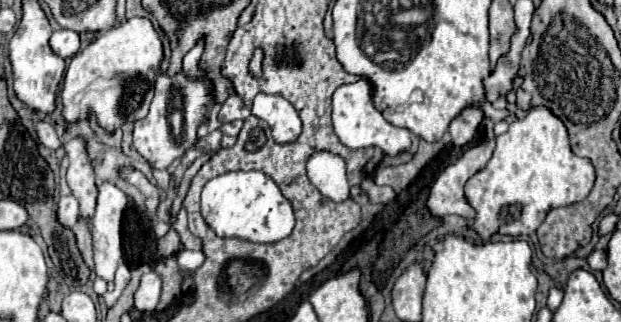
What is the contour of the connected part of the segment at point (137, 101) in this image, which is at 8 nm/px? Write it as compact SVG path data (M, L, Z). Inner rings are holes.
M130 18L110 28L70 60L62 88L64 118L76 122L90 116L92 110L98 124L108 132L114 132L124 122L144 118L154 96L154 80L162 58L162 40L148 18Z

